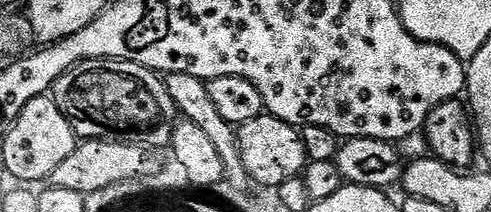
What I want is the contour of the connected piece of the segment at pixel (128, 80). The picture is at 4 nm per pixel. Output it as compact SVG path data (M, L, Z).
M99 58L80 62L66 71L50 91L56 99L58 108L72 121L77 135L81 139L106 138L119 135L119 130L136 130L139 126L152 126L151 145L156 148L168 148L172 145L172 133L178 121L178 111L164 78L154 70L147 70L142 64L123 62L121 58Z

